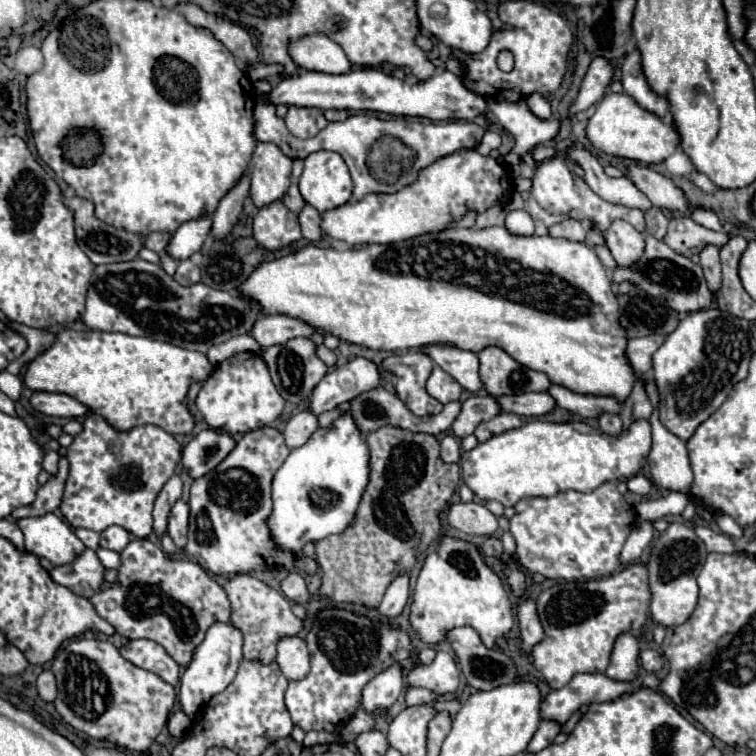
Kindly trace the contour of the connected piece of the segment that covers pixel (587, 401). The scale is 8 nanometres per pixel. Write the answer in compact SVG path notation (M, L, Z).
M553 384L549 388L549 394L555 398L557 406L579 414L583 418L599 418L601 414L619 414L621 406L615 398L611 396L583 396L583 394L575 394L563 386Z

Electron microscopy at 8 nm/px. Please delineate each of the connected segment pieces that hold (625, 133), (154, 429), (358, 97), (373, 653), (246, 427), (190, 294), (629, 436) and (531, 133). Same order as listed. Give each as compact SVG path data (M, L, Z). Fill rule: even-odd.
M605 94L603 100L597 104L595 114L589 118L585 126L585 134L589 142L611 156L643 162L643 164L657 164L671 156L679 146L679 134L671 124L661 122L655 114L643 110L631 96L623 94Z
M99 414L83 418L83 430L67 448L69 478L59 506L73 528L103 532L117 524L133 536L147 538L153 532L153 502L181 460L179 442L159 426L137 426L129 432L113 430Z
M355 68L345 74L323 74L323 72L301 72L297 76L283 78L275 90L267 96L273 104L291 104L291 106L315 106L321 110L375 110L397 116L421 116L429 120L473 120L479 114L487 112L487 100L479 94L471 94L461 82L461 78L449 70L417 82L405 84L393 75L383 74L375 68Z
M323 608L305 642L311 654L311 670L303 680L291 680L285 692L285 706L293 724L301 726L305 732L337 732L359 710L361 690L365 684L375 678L379 670L385 670L391 664L399 664L405 670L405 684L421 686L437 694L455 692L459 688L459 670L451 654L437 654L431 666L419 666L409 660L411 640L403 630L371 622L365 616L357 616L341 608Z
M243 352L223 360L213 370L213 374L203 382L195 398L195 406L213 430L227 434L245 434L269 426L283 412L285 400L275 390L263 358L253 352Z
M135 258L131 262L119 262L119 264L107 264L97 266L95 274L91 276L91 286L87 294L85 312L81 316L81 322L85 322L93 330L103 332L123 332L129 336L145 336L155 338L159 342L167 342L185 350L201 350L207 352L215 344L223 344L233 336L249 334L253 324L261 318L261 304L243 296L233 296L223 290L209 288L205 284L193 284L193 286L181 286L175 282L173 276L169 276L159 264Z
M531 420L517 430L489 438L477 448L461 454L461 478L481 500L497 500L515 506L521 498L555 496L565 490L591 492L611 480L635 476L651 448L651 426L647 420L633 422L619 438L609 436L585 422L553 424Z
M489 102L489 110L515 138L515 146L503 156L507 164L519 164L523 154L529 154L541 142L553 140L559 130L557 120L535 118L525 102Z

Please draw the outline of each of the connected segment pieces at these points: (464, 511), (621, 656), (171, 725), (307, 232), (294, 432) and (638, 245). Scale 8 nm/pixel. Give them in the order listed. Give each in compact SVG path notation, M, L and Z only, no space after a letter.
M475 502L451 504L447 520L455 530L469 536L491 536L497 530L497 518L483 504Z
M621 634L615 642L611 664L605 672L611 680L637 682L639 678L639 642L631 634Z
M181 710L173 712L171 718L169 718L169 722L167 722L167 730L169 730L171 736L175 736L175 738L183 738L185 732L189 730L189 718L187 718Z
M305 206L299 214L299 224L301 224L301 232L303 238L307 238L309 242L319 242L323 238L323 230L321 230L321 214L313 208L313 206Z
M303 410L295 416L289 418L287 422L287 428L283 432L285 436L285 444L289 448L297 448L301 446L303 442L307 442L307 438L319 428L319 422L317 422L317 416L311 412L311 410Z
M615 220L609 226L605 234L605 244L611 250L619 268L633 266L645 250L645 238L625 220Z

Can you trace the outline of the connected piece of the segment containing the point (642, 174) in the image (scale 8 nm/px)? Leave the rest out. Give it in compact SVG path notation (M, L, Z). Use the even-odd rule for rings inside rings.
M633 164L629 168L629 178L635 182L635 186L639 186L639 190L643 190L643 194L651 200L653 206L681 214L689 210L685 192L679 186L675 186L671 178L651 170L649 166Z

